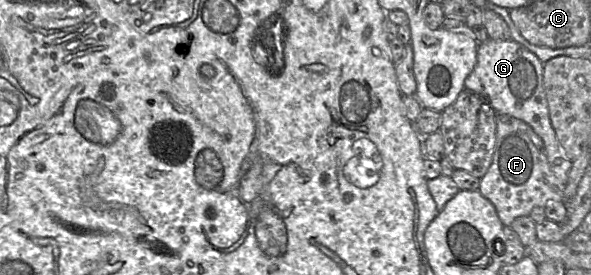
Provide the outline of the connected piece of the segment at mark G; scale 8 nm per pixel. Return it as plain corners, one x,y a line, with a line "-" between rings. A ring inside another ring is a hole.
488,38
478,44
477,62
465,79
465,88
484,96
496,113
508,114
530,125
543,141
552,172
566,185
573,161
567,158
550,122
543,66
535,54
513,39
501,41

